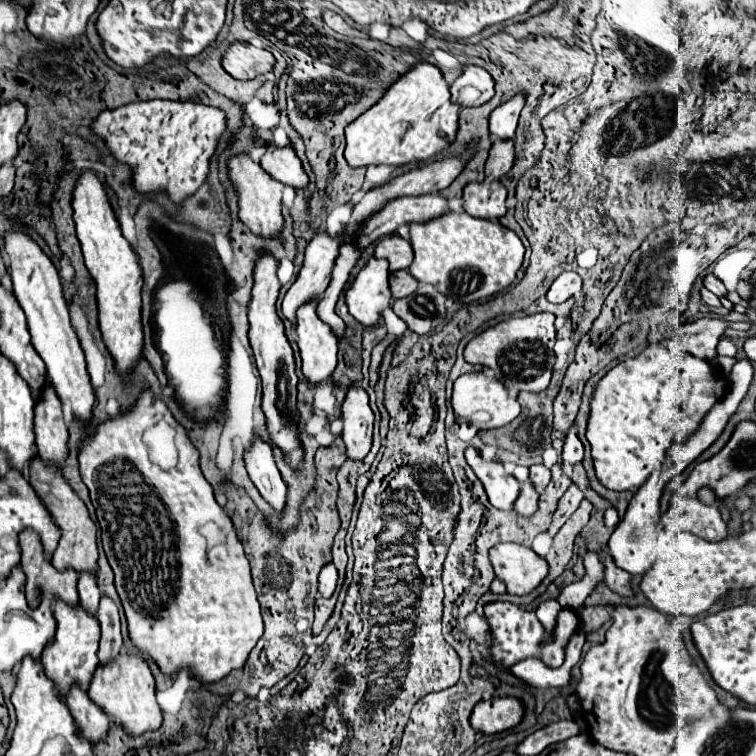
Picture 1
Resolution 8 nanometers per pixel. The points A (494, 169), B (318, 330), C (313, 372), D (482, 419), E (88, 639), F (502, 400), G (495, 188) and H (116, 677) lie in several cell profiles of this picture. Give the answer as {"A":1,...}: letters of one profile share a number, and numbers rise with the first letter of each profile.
{"A":1,"B":2,"C":2,"D":3,"E":4,"F":3,"G":5,"H":6}

